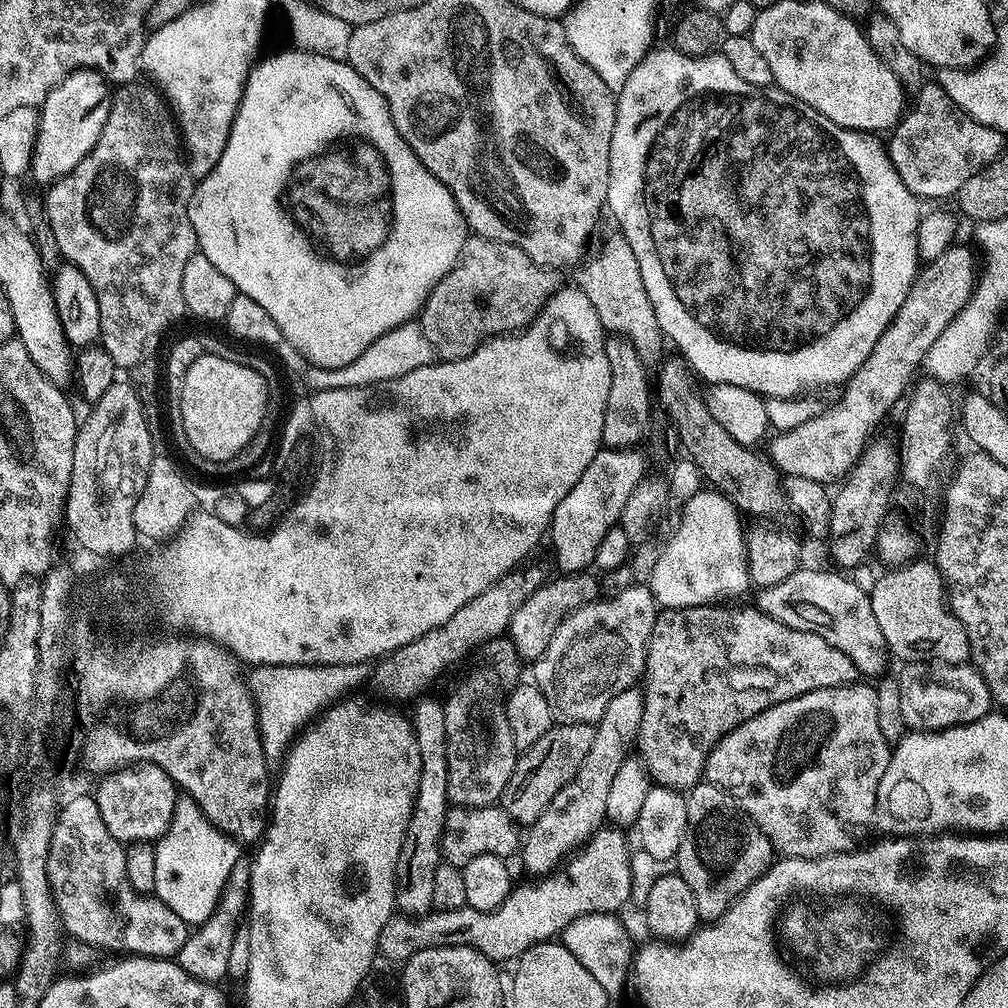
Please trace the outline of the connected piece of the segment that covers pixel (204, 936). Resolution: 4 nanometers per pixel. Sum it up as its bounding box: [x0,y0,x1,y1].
[176,858,252,983]

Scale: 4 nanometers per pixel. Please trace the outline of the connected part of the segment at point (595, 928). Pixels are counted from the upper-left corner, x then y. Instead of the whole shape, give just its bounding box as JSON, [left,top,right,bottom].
[562,912,634,998]

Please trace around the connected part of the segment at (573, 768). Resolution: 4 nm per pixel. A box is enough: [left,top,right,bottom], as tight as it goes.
[498,722,595,826]

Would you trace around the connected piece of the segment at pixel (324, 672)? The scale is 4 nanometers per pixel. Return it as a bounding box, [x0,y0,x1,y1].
[246,664,370,761]

